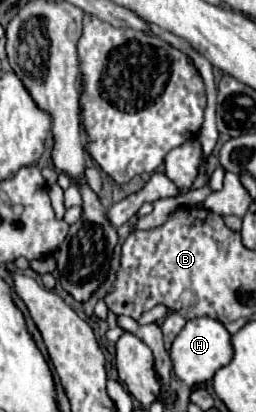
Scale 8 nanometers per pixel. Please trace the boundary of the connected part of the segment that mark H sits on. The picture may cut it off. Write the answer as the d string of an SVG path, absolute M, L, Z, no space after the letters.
M195 318L185 324L185 328L179 332L171 346L171 360L173 370L179 380L183 380L187 386L197 386L215 376L215 372L223 366L227 366L233 358L233 346L231 346L231 334L225 330L225 326L213 318Z

